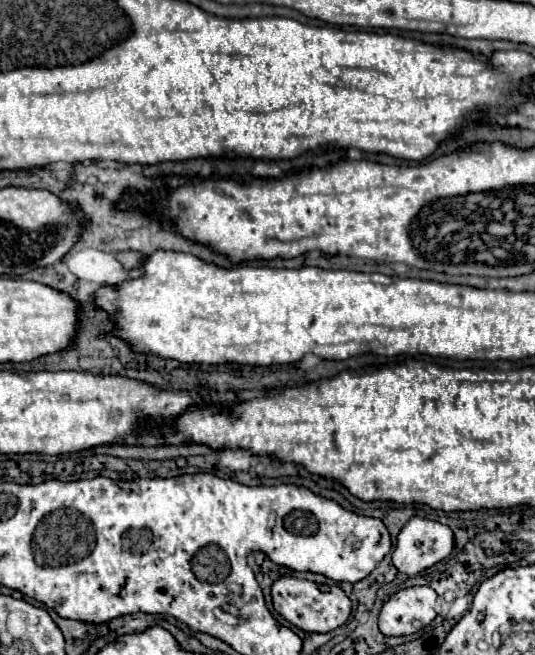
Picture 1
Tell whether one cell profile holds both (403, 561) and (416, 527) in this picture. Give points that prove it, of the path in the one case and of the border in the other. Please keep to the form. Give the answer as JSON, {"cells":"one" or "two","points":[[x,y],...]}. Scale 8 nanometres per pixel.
{"cells":"one","points":[[406,543]]}

